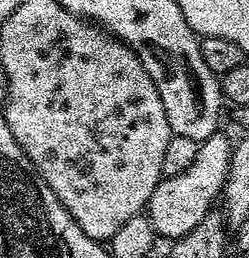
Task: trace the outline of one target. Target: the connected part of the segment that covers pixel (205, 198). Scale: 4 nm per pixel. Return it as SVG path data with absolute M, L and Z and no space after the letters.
M217 133L200 143L196 161L176 177L163 177L156 185L152 197L146 202L145 214L150 217L150 224L155 236L162 235L167 241L184 237L184 233L196 229L200 221L219 202L225 178L228 177L232 139L224 133Z

